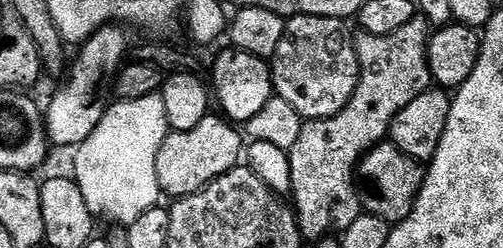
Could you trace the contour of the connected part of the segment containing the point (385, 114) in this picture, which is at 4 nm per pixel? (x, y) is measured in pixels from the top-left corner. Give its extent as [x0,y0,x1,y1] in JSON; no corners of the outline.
[288,17,432,227]

